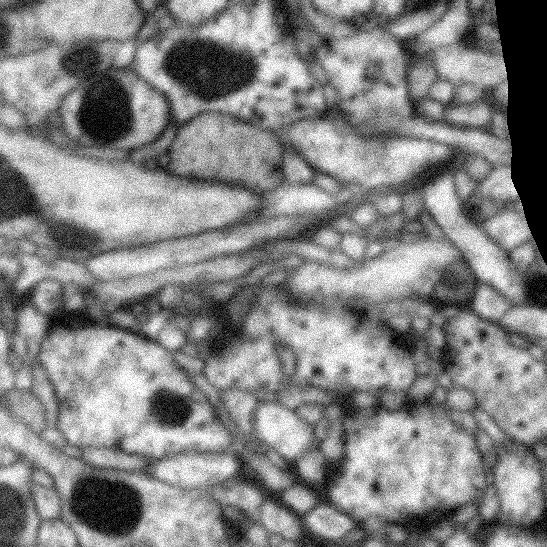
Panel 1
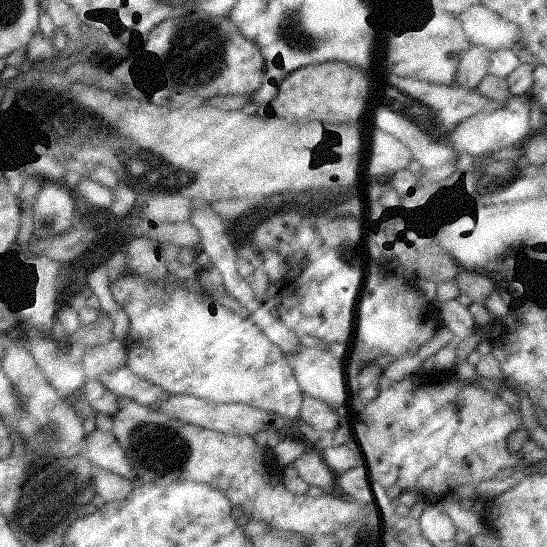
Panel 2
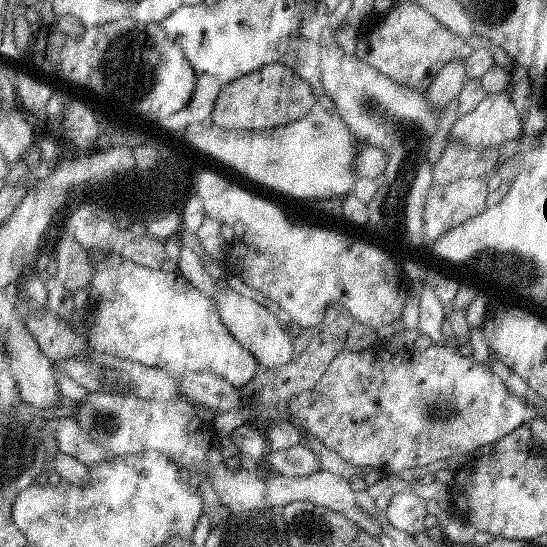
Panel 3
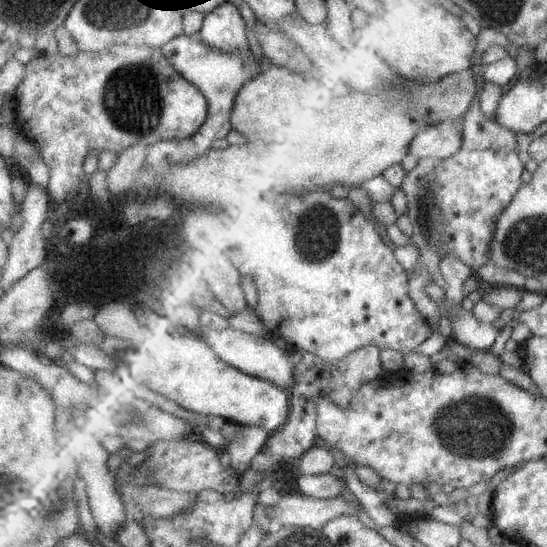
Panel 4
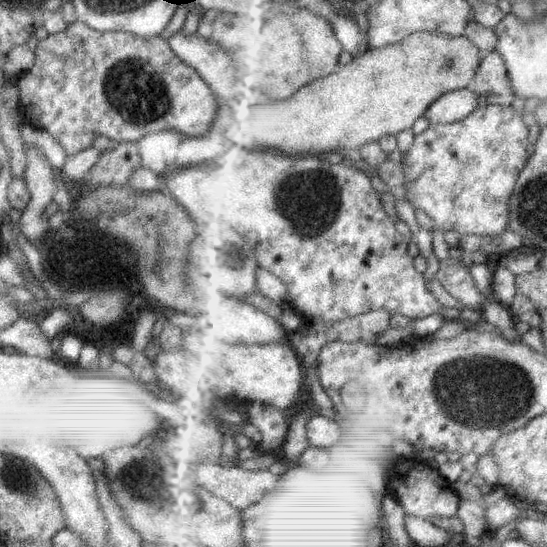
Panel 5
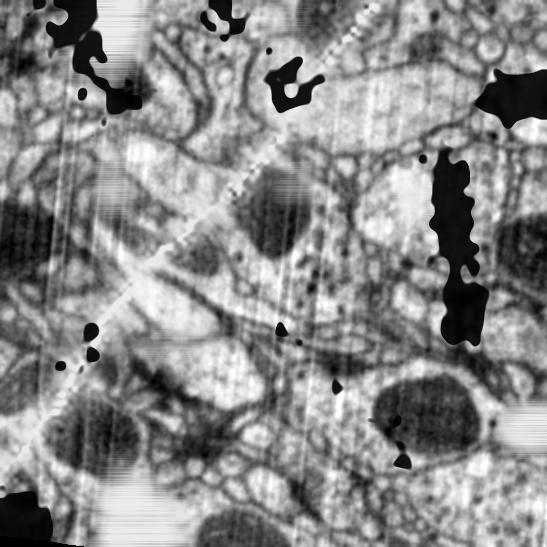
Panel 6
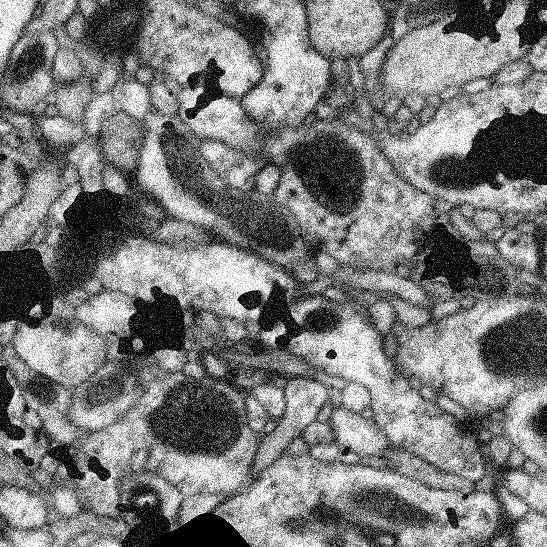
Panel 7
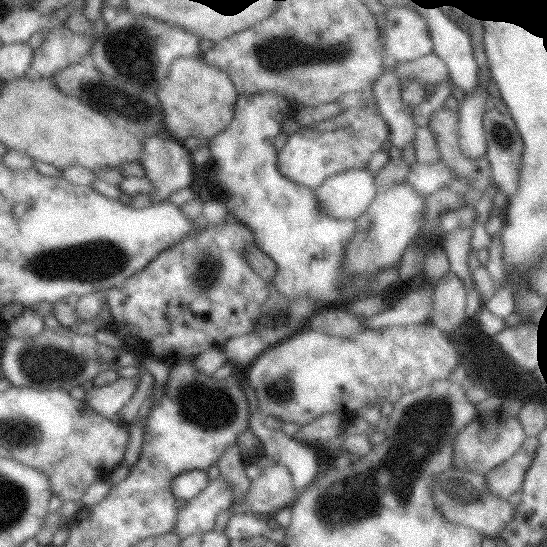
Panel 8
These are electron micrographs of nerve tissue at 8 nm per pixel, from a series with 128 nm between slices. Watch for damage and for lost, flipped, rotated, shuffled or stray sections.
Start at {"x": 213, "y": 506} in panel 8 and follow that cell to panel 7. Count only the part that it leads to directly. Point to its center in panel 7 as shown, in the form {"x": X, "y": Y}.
{"x": 351, "y": 429}

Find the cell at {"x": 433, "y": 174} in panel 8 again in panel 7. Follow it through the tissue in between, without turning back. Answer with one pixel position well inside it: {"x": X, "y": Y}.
{"x": 135, "y": 97}

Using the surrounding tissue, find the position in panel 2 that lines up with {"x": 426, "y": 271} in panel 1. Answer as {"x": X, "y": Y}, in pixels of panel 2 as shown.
{"x": 473, "y": 246}

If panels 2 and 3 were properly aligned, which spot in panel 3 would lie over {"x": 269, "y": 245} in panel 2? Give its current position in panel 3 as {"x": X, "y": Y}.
{"x": 223, "y": 211}

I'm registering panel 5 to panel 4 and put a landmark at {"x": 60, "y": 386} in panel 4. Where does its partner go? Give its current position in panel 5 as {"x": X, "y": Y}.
{"x": 75, "y": 373}

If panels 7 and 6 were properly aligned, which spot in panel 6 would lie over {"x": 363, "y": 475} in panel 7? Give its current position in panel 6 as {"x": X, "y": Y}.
{"x": 248, "y": 513}

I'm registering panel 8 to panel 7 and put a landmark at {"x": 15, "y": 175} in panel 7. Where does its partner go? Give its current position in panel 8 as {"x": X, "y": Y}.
{"x": 524, "y": 264}

